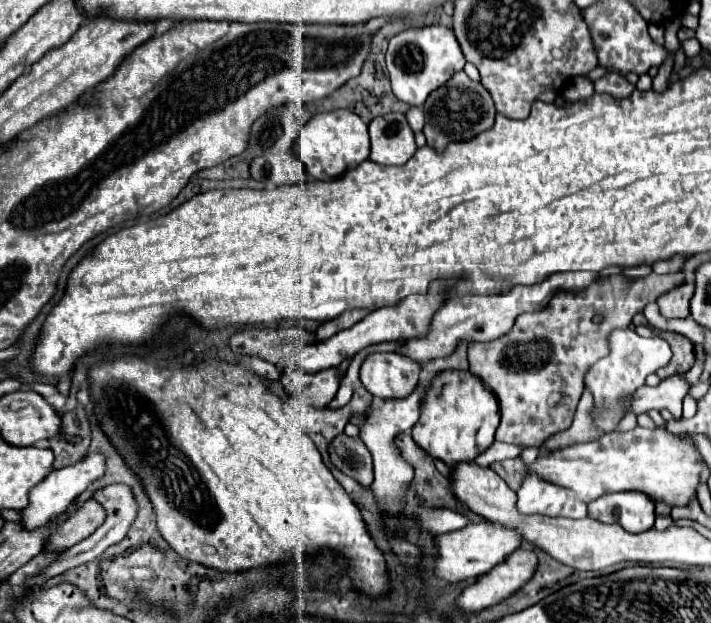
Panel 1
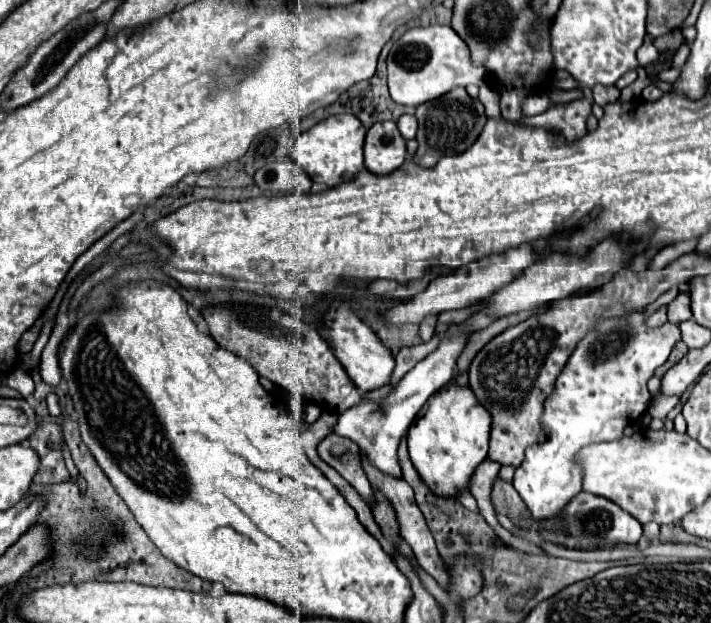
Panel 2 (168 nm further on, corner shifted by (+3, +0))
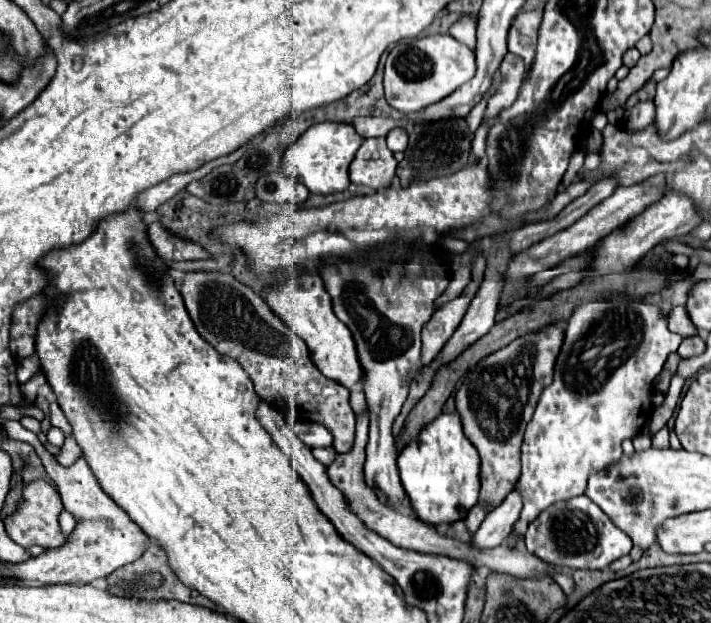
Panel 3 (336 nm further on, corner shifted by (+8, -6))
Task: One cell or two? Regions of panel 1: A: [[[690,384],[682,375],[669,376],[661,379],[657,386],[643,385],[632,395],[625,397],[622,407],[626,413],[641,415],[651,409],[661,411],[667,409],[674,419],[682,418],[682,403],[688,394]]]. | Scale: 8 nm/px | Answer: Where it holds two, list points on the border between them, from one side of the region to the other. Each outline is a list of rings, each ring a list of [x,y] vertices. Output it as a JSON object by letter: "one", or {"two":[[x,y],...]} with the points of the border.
{"A":"one"}

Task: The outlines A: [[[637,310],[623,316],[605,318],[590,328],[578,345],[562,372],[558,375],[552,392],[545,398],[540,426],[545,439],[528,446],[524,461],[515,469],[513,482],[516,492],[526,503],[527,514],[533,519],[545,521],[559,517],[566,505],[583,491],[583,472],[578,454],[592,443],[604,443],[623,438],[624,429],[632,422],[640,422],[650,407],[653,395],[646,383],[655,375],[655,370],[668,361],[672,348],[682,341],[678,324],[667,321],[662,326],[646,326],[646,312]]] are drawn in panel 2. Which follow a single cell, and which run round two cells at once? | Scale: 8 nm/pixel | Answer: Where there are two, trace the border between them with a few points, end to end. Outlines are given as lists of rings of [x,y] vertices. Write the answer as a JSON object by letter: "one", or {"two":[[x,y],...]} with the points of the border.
{"A":"one"}

